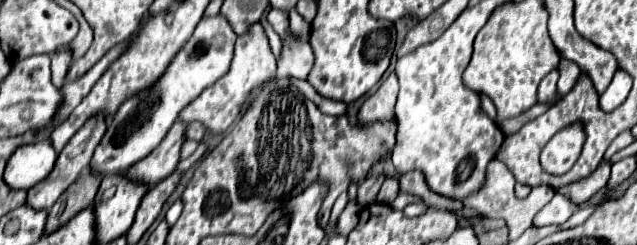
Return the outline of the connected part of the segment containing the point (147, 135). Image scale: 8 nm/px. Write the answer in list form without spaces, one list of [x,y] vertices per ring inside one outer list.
[[[202,17],[198,31],[194,31],[194,35],[190,35],[190,39],[182,45],[182,51],[174,55],[170,67],[166,67],[162,73],[162,79],[158,79],[154,87],[148,87],[146,91],[126,99],[126,103],[118,107],[118,113],[112,117],[108,131],[94,151],[90,169],[100,171],[102,175],[126,171],[130,165],[138,163],[138,159],[144,159],[150,151],[154,151],[154,147],[164,139],[172,123],[178,119],[180,111],[190,105],[192,99],[196,99],[206,87],[226,75],[232,61],[234,41],[236,33],[232,31],[226,17]]]

